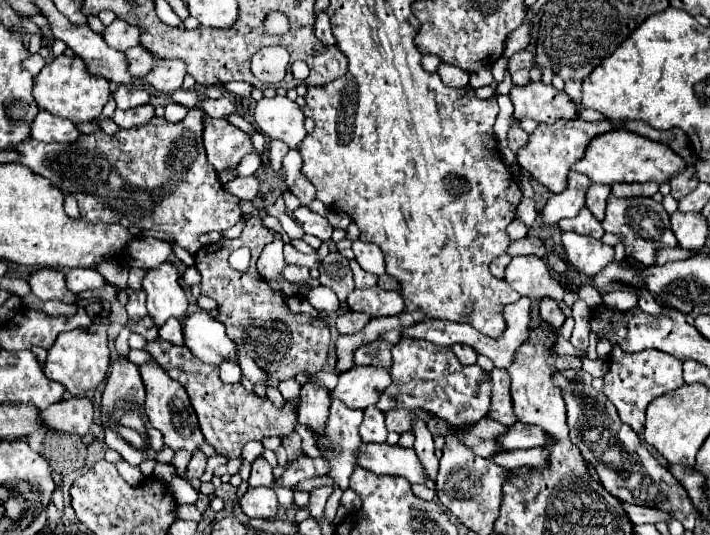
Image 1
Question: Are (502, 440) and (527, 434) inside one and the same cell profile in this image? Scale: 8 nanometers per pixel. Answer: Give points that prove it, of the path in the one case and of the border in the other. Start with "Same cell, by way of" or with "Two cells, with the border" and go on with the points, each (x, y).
Same cell, by way of (515, 438)

